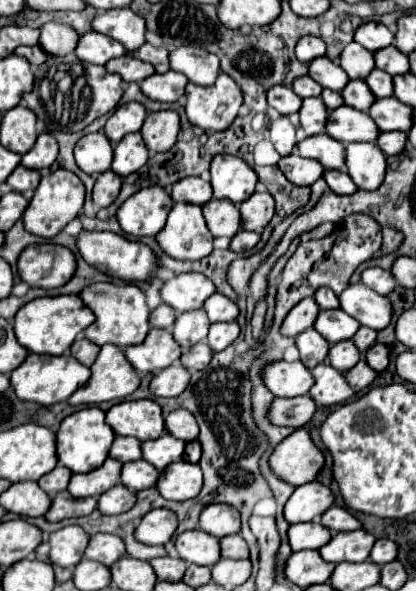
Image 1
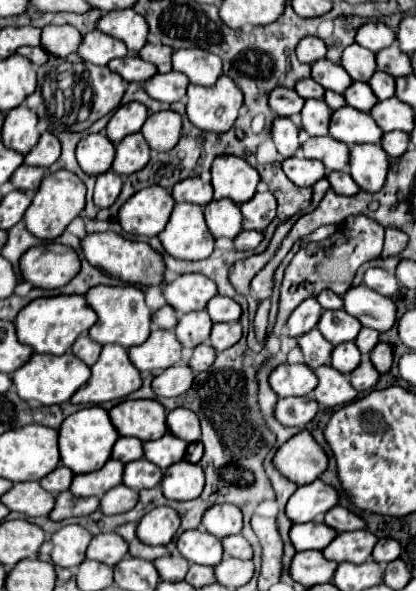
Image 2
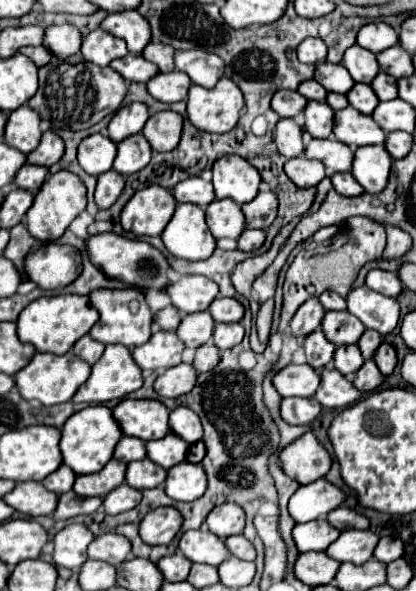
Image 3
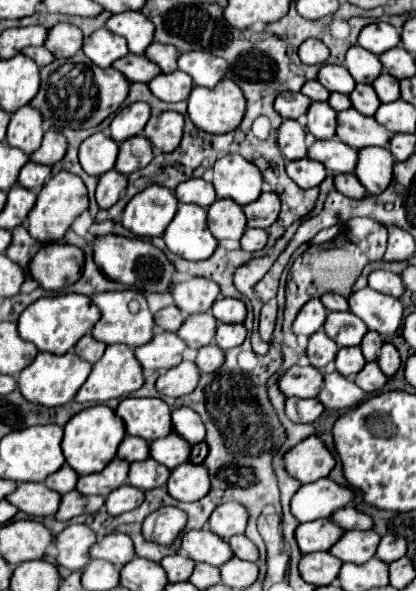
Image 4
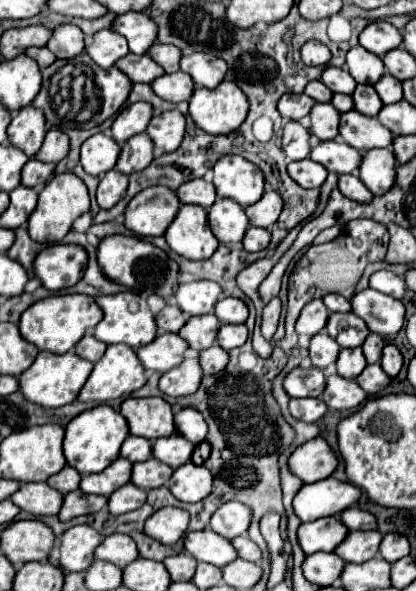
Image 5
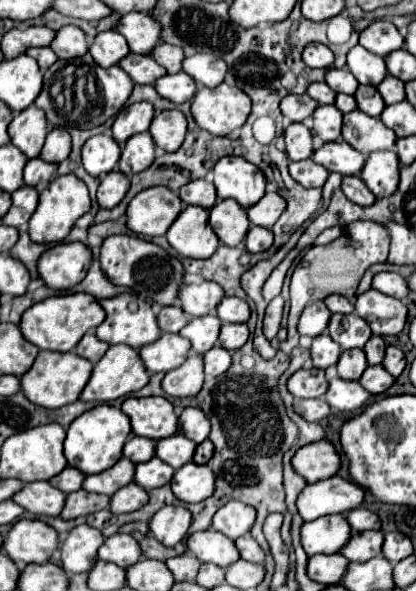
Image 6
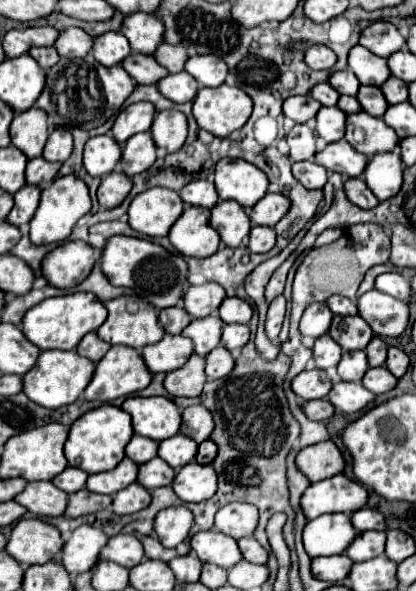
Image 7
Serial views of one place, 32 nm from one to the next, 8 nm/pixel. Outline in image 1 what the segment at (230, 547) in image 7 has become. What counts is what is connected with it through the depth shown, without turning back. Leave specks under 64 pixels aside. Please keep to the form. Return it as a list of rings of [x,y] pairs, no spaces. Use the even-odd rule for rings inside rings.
[[[202,530],[182,532],[176,538],[176,550],[180,558],[190,564],[212,566],[220,560],[220,540]]]

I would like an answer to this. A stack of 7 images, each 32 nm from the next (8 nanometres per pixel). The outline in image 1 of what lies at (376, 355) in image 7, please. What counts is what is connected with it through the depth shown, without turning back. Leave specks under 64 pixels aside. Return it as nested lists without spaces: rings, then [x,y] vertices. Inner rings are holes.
[[[362,326],[358,332],[356,332],[356,336],[354,336],[354,344],[358,346],[358,350],[360,350],[360,354],[362,356],[366,356],[366,350],[376,342],[376,330],[370,330],[370,328],[366,328],[366,326]]]

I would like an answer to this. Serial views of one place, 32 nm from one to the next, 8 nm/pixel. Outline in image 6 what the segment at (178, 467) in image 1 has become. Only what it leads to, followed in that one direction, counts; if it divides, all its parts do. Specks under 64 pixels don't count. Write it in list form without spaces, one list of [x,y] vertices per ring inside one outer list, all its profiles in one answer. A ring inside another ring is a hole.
[[[188,462],[176,470],[170,486],[182,502],[202,502],[214,494],[214,472],[208,466]]]

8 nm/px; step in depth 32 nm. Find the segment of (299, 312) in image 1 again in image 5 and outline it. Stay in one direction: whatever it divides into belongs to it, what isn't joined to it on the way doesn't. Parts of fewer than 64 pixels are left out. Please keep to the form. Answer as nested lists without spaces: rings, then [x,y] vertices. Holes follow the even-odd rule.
[[[312,300],[302,310],[302,314],[300,314],[298,322],[296,322],[296,332],[306,334],[306,336],[314,336],[326,326],[328,316],[330,316],[330,312],[324,306],[324,302],[322,300]]]

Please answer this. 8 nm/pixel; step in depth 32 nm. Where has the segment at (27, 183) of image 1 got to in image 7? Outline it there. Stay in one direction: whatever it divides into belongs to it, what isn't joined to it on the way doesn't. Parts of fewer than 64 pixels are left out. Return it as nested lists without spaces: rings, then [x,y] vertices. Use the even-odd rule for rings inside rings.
[[[34,158],[34,160],[28,162],[26,182],[44,190],[44,188],[48,188],[54,182],[60,166],[62,166],[60,162],[48,162],[44,158]]]

